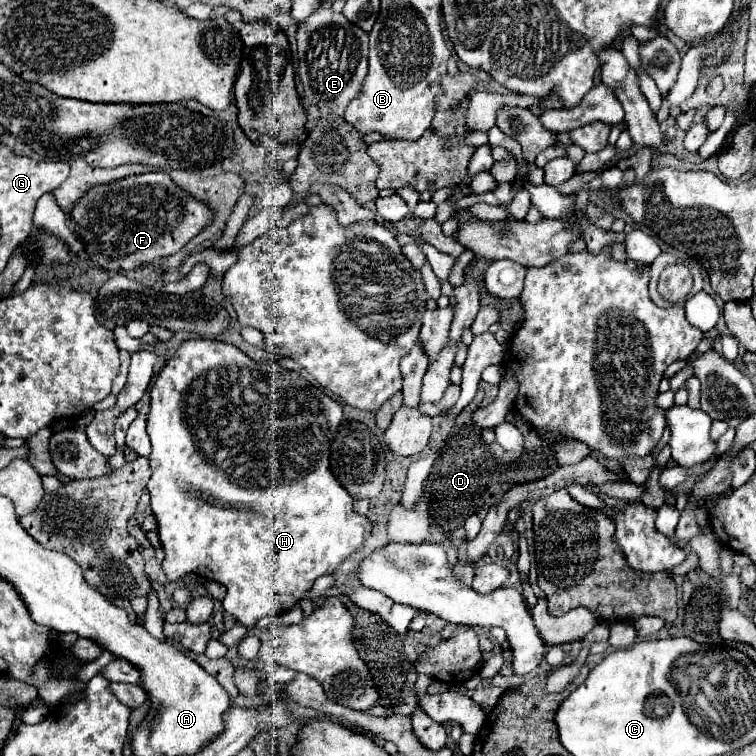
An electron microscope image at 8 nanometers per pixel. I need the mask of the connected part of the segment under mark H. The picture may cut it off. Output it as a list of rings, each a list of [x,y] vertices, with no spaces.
[[[184,341],[174,357],[164,365],[160,371],[152,391],[150,413],[148,413],[148,435],[152,441],[152,455],[150,455],[150,469],[152,479],[148,483],[148,493],[152,501],[152,511],[158,521],[158,533],[162,547],[166,551],[166,559],[162,561],[162,569],[168,581],[178,581],[186,573],[194,573],[198,577],[218,581],[226,585],[228,593],[224,599],[224,609],[238,619],[244,627],[254,627],[260,617],[270,613],[284,613],[292,609],[312,587],[312,583],[322,577],[330,575],[338,569],[338,565],[348,559],[352,553],[360,549],[360,545],[370,537],[370,519],[354,513],[352,509],[352,495],[344,491],[338,479],[330,471],[330,443],[338,433],[338,427],[344,419],[342,405],[330,399],[322,389],[308,383],[296,371],[288,371],[276,363],[256,363],[240,349],[230,343],[220,341]]]

